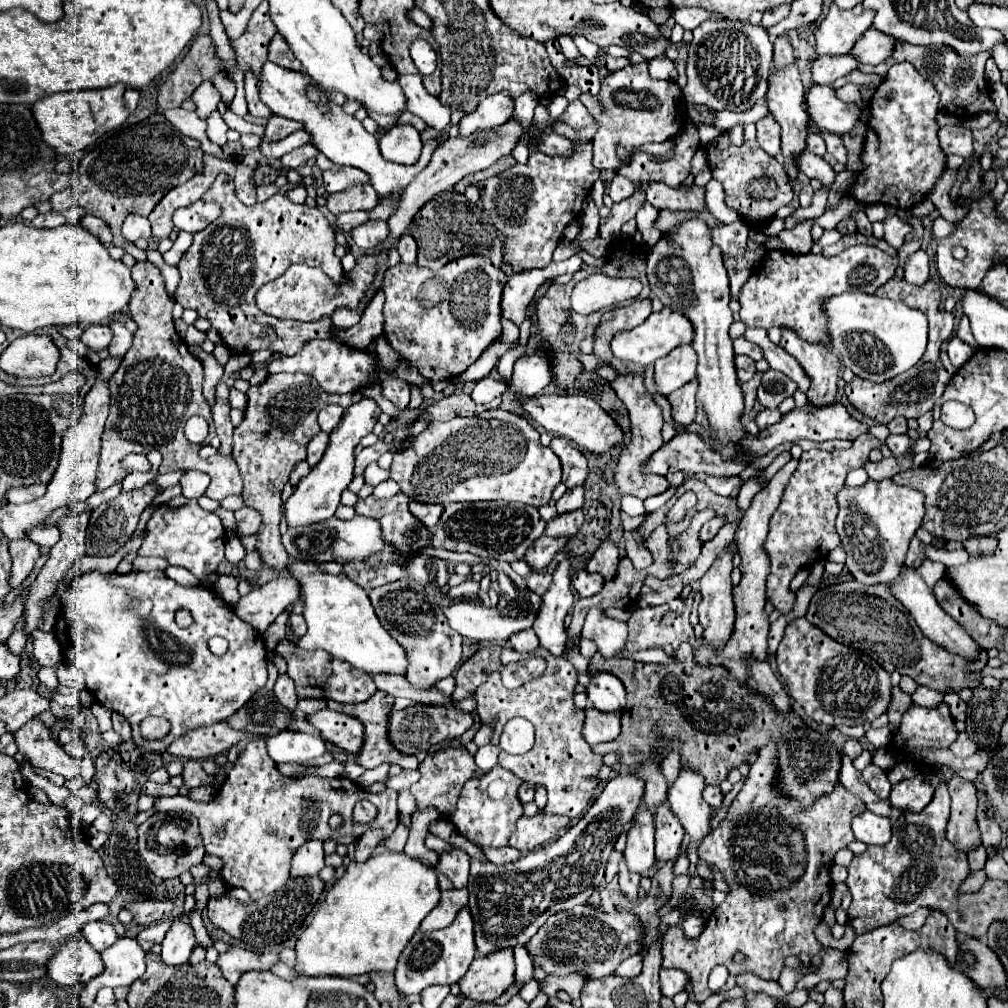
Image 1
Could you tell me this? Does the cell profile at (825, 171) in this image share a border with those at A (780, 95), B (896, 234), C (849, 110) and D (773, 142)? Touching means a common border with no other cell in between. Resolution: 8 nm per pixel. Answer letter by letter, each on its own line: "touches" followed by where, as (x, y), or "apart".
A: touches (797, 160)
B: apart
C: apart
D: apart

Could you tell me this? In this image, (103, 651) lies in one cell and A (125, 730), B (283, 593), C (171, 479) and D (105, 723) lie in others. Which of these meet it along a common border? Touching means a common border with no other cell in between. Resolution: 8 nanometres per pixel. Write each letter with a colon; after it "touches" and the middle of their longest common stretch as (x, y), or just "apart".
A: touches (127, 721)
B: touches (244, 619)
C: apart
D: touches (105, 706)

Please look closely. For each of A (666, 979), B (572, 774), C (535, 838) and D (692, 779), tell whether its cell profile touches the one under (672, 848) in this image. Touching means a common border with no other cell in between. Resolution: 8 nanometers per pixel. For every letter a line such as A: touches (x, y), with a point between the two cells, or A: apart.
A: apart
B: apart
C: apart
D: touches (678, 820)

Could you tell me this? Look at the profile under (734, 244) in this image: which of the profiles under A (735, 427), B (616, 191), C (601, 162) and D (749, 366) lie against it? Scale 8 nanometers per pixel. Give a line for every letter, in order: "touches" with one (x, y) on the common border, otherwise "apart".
A: touches (714, 243)
B: apart
C: apart
D: apart

